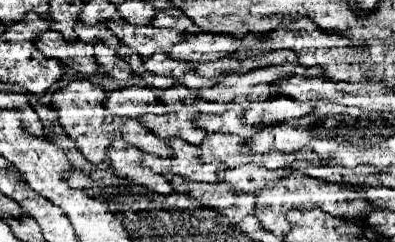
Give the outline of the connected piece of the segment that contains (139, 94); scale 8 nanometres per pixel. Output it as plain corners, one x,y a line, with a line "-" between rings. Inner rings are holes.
124,87
124,89
114,89
108,91
104,109
112,115
122,115
122,117
140,117
142,115
142,105
158,101
156,89
150,87

